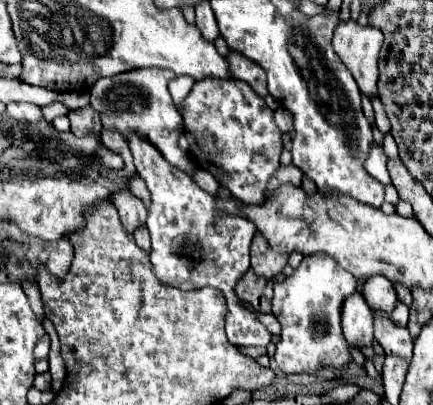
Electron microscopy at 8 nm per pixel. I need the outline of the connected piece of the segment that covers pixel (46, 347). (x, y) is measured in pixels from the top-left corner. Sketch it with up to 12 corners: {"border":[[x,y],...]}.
{"border":[[48,334],[36,342],[34,358],[48,358],[50,337]]}

